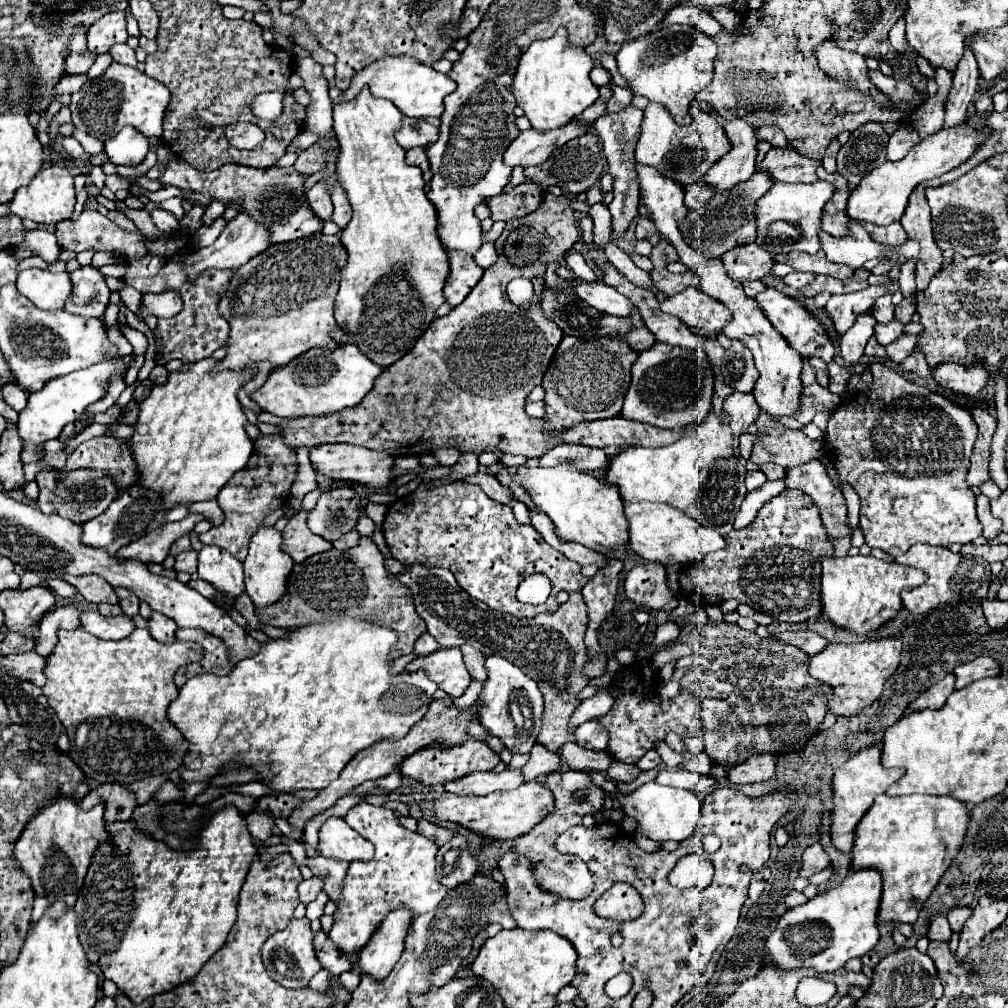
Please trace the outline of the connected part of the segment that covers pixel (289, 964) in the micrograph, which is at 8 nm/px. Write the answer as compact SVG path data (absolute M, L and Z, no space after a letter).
M293 919L287 929L271 935L263 945L263 963L267 967L267 975L287 989L303 989L309 985L309 979L321 971L321 963L317 959L313 947L313 931L309 919Z

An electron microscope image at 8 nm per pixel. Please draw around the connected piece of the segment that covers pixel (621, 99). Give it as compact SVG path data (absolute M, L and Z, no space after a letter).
M611 83L611 89L613 89L613 95L611 95L611 99L607 101L607 111L609 111L609 113L621 111L621 109L625 109L625 107L633 101L633 93L627 91L625 87L619 87L619 85Z

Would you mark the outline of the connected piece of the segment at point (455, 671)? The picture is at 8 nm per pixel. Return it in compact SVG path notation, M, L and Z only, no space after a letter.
M441 649L429 657L419 657L405 667L407 673L415 673L419 669L423 669L427 677L449 697L461 697L471 683L459 649Z

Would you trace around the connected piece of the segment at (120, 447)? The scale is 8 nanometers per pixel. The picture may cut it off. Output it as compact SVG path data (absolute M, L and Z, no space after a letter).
M95 437L91 441L81 443L67 459L67 465L61 475L65 475L69 469L79 467L97 467L107 471L121 491L133 485L139 477L129 445L115 437Z

